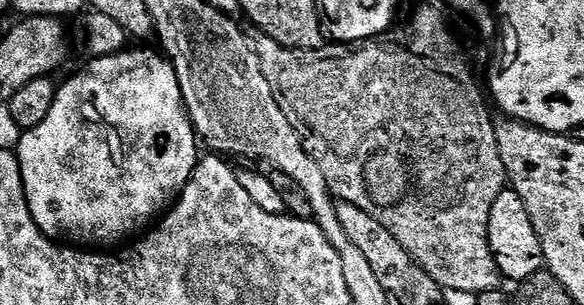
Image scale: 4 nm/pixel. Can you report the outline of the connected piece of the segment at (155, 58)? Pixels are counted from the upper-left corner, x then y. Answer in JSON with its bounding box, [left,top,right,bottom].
[20,48,202,248]

